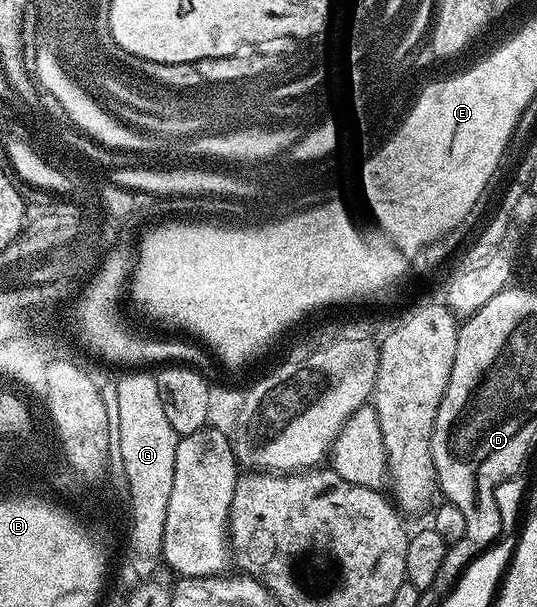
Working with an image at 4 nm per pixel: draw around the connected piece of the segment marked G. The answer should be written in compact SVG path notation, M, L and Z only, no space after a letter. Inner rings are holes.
M126 371L122 381L117 382L119 399L116 415L119 417L121 458L125 460L125 474L129 489L129 530L130 542L126 545L126 561L138 579L153 578L158 568L163 568L162 548L164 547L164 519L168 515L168 495L172 495L172 479L176 471L176 447L178 433L168 423L167 412L161 403L157 379L150 371Z

